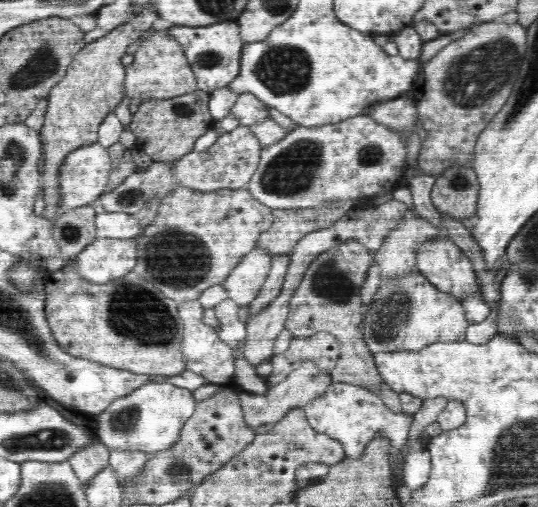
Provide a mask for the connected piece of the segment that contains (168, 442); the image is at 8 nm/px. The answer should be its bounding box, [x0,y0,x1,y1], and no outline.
[92,381,196,454]

